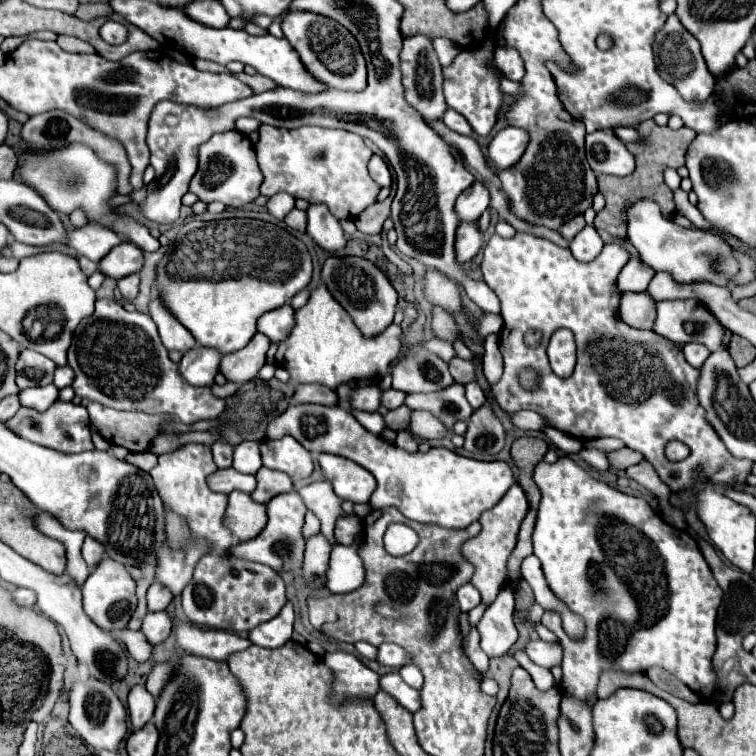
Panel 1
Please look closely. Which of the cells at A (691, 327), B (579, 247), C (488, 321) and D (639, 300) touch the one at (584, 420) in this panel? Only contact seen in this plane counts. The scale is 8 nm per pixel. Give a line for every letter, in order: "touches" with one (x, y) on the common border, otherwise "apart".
A: touches (666, 337)
B: touches (584, 261)
C: touches (502, 323)
D: touches (628, 323)

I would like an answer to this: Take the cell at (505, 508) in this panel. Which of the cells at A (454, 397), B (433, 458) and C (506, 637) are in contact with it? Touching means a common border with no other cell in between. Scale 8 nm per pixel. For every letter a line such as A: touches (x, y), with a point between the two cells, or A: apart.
A: apart
B: touches (497, 502)
C: touches (497, 594)

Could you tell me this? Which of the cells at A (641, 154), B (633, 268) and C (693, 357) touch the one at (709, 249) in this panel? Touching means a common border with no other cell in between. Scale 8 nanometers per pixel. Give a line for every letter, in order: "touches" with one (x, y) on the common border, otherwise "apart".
A: touches (635, 202)
B: touches (647, 264)
C: apart

